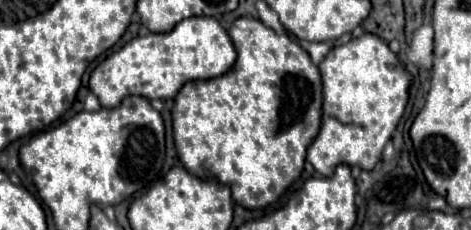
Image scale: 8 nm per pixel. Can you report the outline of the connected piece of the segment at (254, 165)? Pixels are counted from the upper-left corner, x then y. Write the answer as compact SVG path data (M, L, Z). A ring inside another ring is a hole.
M239 18L233 22L233 26L229 28L229 36L233 40L233 46L237 48L237 62L233 66L231 72L213 78L213 80L205 80L205 82L187 82L181 92L175 96L175 108L173 108L173 136L175 136L175 146L177 146L177 154L179 160L183 162L183 166L187 168L187 172L191 172L193 176L199 176L201 180L219 180L219 184L227 184L231 188L231 196L237 204L241 204L243 208L251 208L251 210L261 210L273 202L277 202L287 188L299 180L301 172L303 172L303 164L305 164L305 152L311 146L311 140L315 140L315 136L319 134L321 128L321 106L323 106L323 86L321 86L321 76L319 76L319 68L311 62L309 54L297 44L293 42L287 34L285 36L277 36L269 26L265 26L261 20L255 18Z

